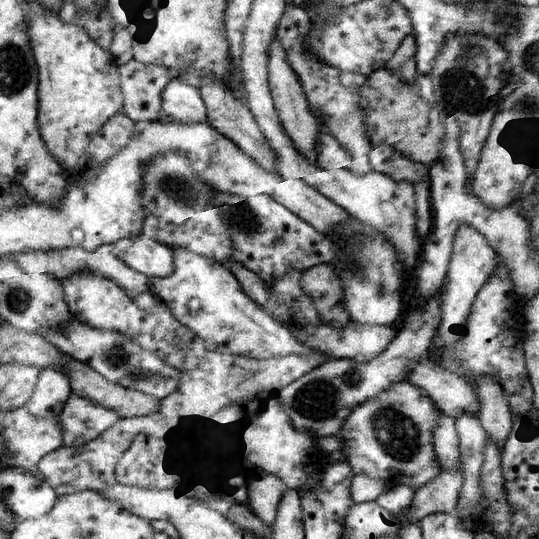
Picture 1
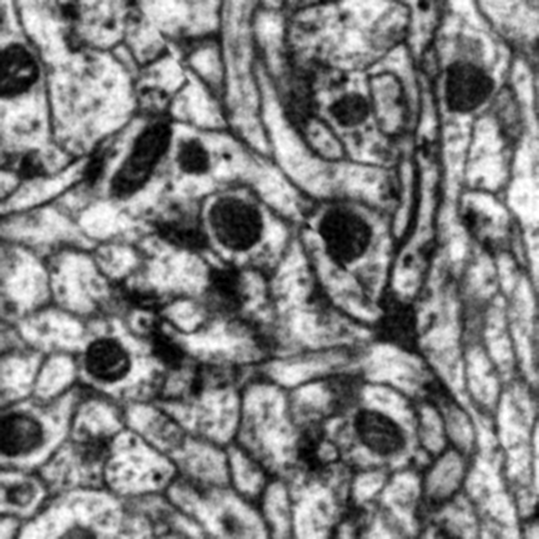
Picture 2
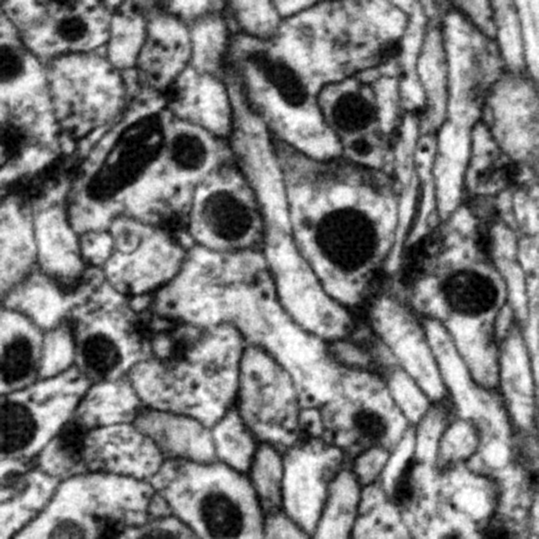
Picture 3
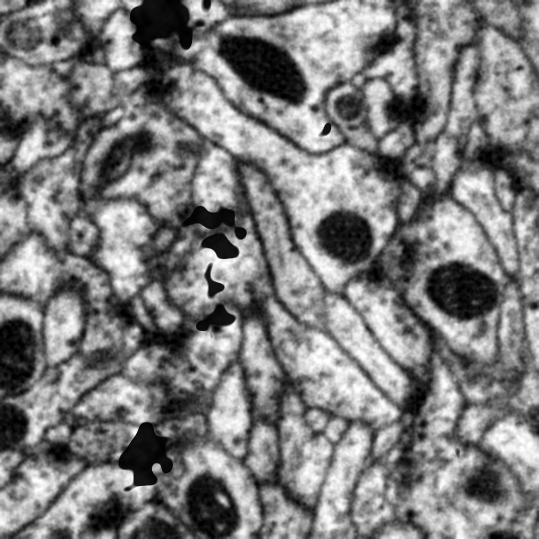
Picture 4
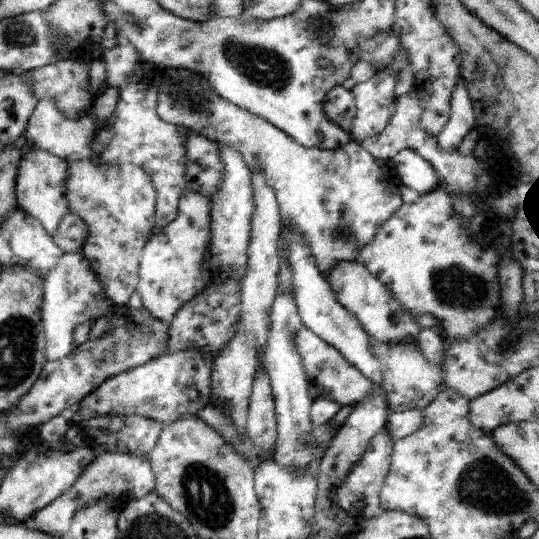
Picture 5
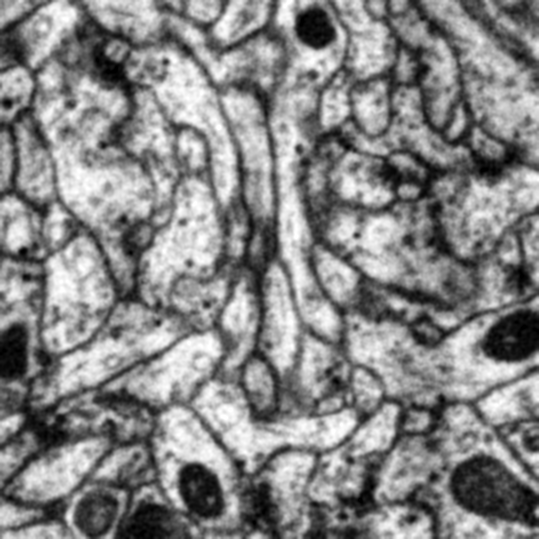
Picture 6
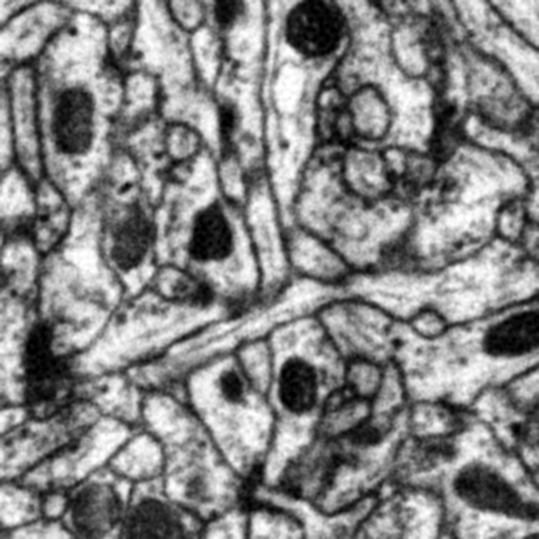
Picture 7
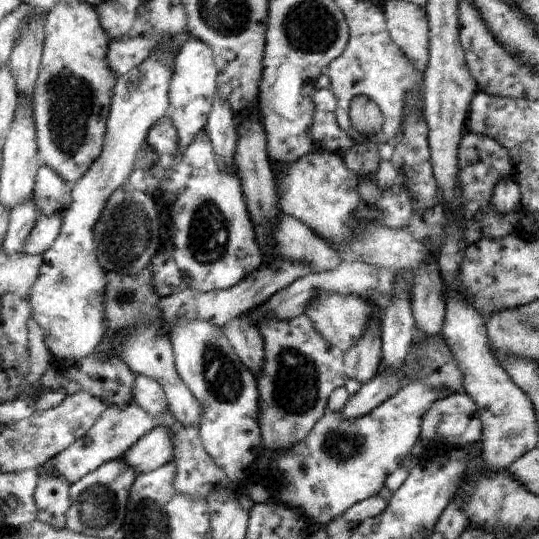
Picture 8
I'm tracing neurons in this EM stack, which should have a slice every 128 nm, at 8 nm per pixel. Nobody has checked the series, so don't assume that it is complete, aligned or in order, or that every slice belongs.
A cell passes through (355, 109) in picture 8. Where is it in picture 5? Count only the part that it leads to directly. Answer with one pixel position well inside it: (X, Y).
(375, 100)

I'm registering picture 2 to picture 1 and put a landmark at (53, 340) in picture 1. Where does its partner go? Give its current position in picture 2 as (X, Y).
(49, 348)

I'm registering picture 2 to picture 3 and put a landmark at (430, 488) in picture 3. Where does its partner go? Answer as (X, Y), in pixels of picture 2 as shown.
(434, 493)

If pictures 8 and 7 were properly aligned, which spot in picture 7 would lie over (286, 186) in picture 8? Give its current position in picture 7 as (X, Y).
(286, 186)

